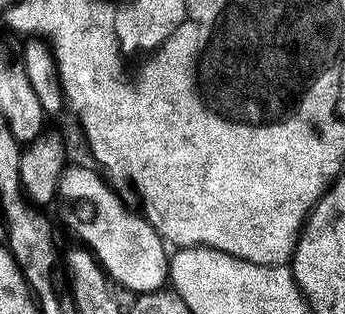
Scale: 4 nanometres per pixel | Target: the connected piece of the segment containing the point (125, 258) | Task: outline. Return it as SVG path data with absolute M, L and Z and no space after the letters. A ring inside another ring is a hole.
M68 165L59 178L58 197L61 202L63 198L63 214L72 232L79 237L76 239L94 254L112 283L122 289L134 291L137 295L164 289L169 278L168 247L142 213L135 211L134 214L107 187L108 179L98 169L95 170Z

